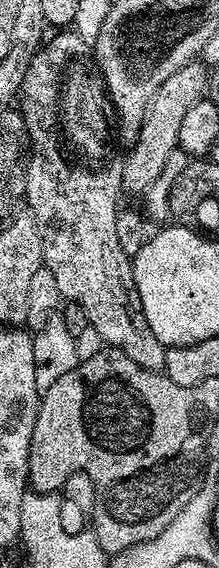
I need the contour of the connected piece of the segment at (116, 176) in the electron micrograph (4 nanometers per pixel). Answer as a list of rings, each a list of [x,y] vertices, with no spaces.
[[[63,29],[52,34],[40,46],[33,61],[29,61],[29,69],[25,69],[25,81],[17,96],[17,110],[25,121],[29,140],[29,158],[25,163],[23,181],[25,203],[31,206],[28,207],[29,214],[35,219],[39,230],[43,246],[43,266],[49,269],[49,273],[53,273],[57,289],[61,289],[64,300],[77,303],[81,305],[81,309],[85,309],[89,326],[97,329],[108,348],[125,353],[125,357],[129,357],[129,361],[137,361],[141,369],[162,372],[167,348],[161,341],[157,341],[157,337],[153,337],[153,329],[149,329],[149,321],[145,321],[141,297],[135,288],[132,256],[127,255],[125,249],[121,249],[121,241],[117,241],[117,217],[121,210],[119,195],[123,191],[122,170],[115,166],[107,167],[104,171],[74,171],[59,148],[61,88],[65,83],[63,70],[70,65],[71,59],[85,54],[86,51],[88,54],[89,45],[75,30]]]

